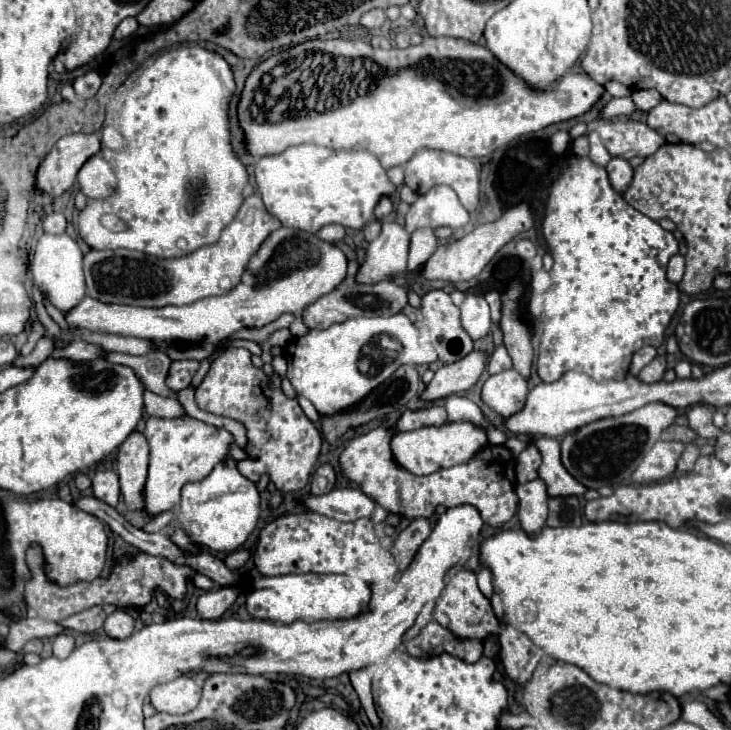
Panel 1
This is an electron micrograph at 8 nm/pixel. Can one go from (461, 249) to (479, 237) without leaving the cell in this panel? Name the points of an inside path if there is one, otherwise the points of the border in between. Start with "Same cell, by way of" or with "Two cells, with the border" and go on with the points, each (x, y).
Same cell, by way of (470, 241)

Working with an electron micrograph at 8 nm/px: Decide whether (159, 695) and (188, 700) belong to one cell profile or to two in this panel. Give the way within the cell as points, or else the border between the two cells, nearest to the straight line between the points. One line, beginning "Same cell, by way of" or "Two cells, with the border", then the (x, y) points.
Same cell, by way of (174, 698)

